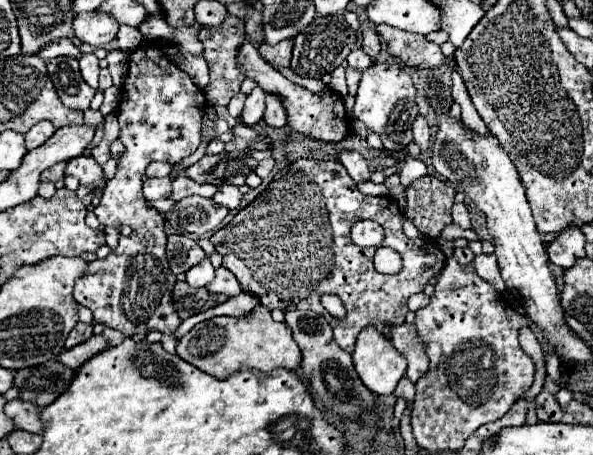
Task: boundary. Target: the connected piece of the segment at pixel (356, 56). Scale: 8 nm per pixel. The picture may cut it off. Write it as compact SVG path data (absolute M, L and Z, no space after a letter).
M357 41L357 45L351 49L347 61L349 61L349 67L353 67L353 69L361 69L361 71L373 65L373 61L365 55L365 51L363 51L363 47L361 47L361 41Z

